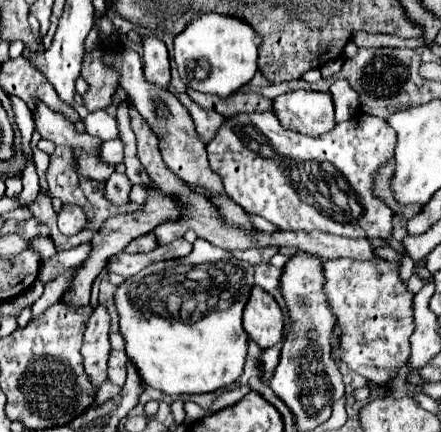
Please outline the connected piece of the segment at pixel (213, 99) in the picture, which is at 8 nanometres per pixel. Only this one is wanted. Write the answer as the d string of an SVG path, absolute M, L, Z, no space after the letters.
M188 89L188 95L198 101L200 107L204 109L214 109L218 113L222 113L224 117L234 117L240 113L254 113L254 111L270 111L272 101L254 93L254 91L238 91L234 93L234 97L218 97L218 95L208 95L208 93L200 93L194 89Z

